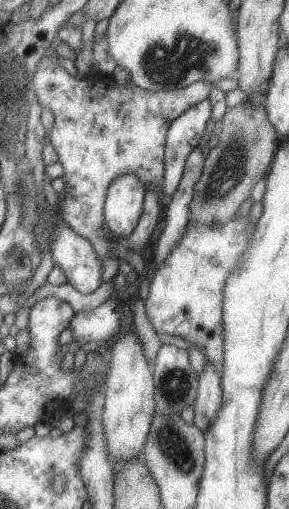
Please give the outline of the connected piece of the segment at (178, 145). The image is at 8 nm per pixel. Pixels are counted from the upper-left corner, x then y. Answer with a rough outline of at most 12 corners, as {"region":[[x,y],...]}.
{"region":[[204,99],[169,124],[163,172],[182,176],[210,115]]}

